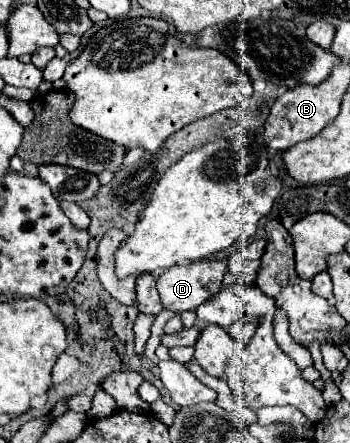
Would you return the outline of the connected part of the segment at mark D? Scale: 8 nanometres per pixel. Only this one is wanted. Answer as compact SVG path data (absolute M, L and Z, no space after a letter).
M197 260L197 262L173 266L167 272L163 272L157 280L157 290L165 308L175 312L195 310L199 304L203 304L213 294L217 294L217 290L221 290L221 282L225 274L227 274L227 260Z

